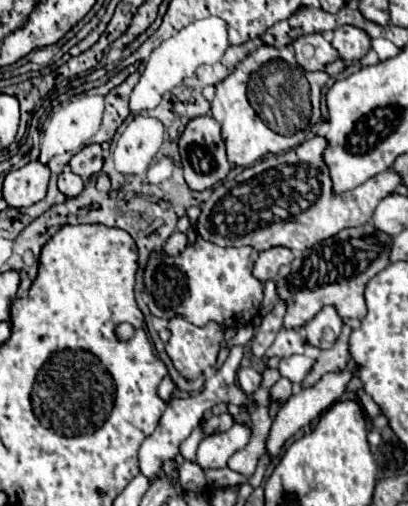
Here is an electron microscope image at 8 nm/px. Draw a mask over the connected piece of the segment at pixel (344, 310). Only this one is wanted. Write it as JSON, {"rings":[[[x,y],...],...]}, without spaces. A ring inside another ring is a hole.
{"rings":[[[371,223],[361,227],[343,229],[341,233],[305,249],[293,263],[289,277],[277,283],[279,297],[287,301],[287,313],[283,319],[283,327],[293,329],[305,325],[315,313],[325,305],[337,307],[337,313],[343,319],[363,319],[367,313],[365,305],[365,285],[373,279],[381,269],[385,269],[391,253],[391,237],[373,229]]]}

